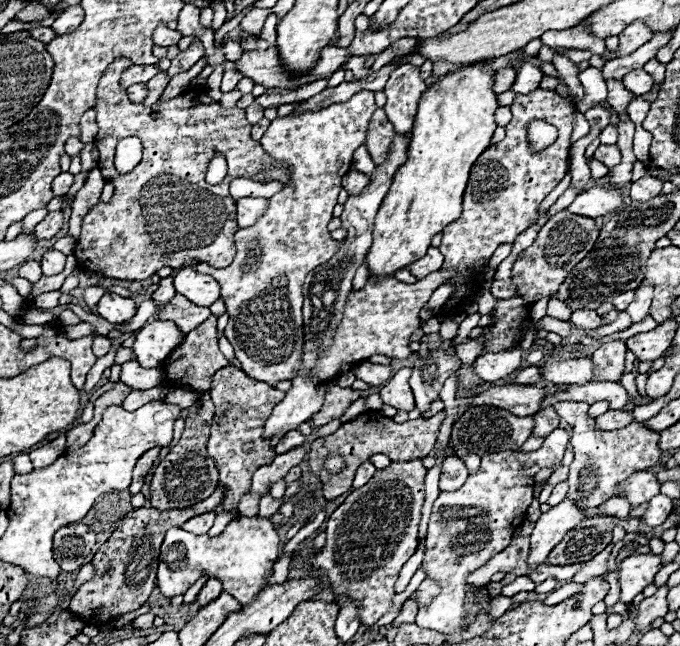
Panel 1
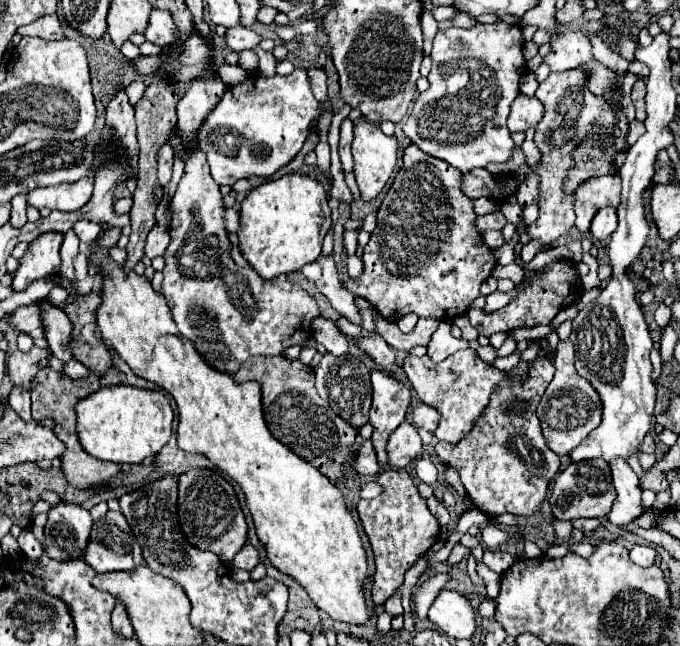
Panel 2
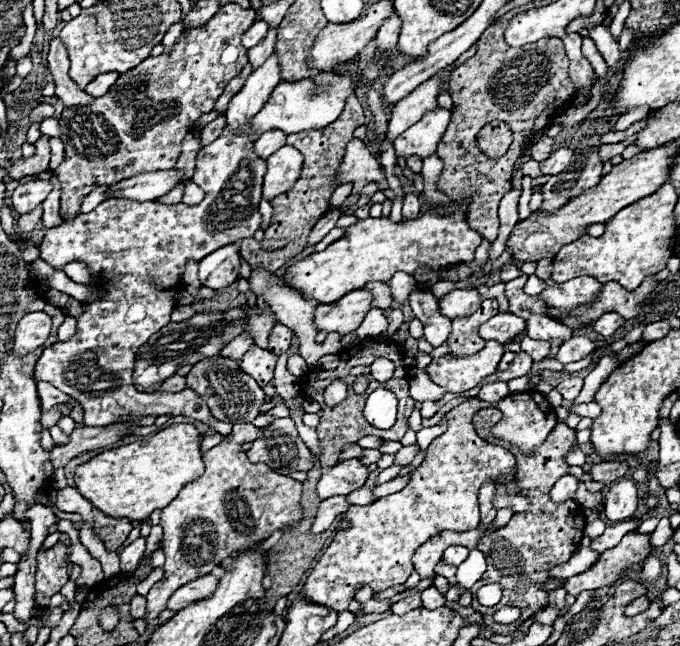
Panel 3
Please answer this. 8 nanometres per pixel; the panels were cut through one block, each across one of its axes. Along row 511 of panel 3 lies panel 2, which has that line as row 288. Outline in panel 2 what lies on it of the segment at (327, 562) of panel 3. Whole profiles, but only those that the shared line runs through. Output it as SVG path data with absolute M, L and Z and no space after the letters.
M410 144L404 150L404 166L396 174L378 210L378 226L364 248L364 274L348 280L346 288L366 298L386 320L398 320L408 312L418 314L418 318L436 320L450 320L466 314L470 304L480 296L480 284L498 264L496 256L482 240L476 218L474 200L462 192L462 172L440 158L424 154L416 144Z

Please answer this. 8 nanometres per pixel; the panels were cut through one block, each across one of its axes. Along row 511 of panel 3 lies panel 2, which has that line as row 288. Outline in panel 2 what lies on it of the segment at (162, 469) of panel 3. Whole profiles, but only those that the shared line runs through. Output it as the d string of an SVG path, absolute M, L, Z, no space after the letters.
M100 244L94 246L94 250L92 250L88 262L98 270L98 278L100 278L100 282L102 282L102 286L100 286L102 304L100 304L98 310L96 310L96 322L98 322L100 334L102 334L102 338L104 338L106 342L110 340L112 348L114 348L114 350L120 354L120 358L134 370L134 374L138 374L138 376L142 376L142 378L146 378L146 380L150 380L150 382L154 382L154 384L166 388L166 390L174 396L174 400L176 400L176 404L178 404L178 414L180 414L178 432L180 432L180 446L182 446L182 450L186 450L186 452L202 452L204 456L208 456L212 462L216 462L224 472L228 472L228 474L240 484L240 488L242 488L244 494L246 494L246 502L248 502L248 508L250 508L250 512L252 512L252 518L254 518L254 524L256 524L258 538L264 542L264 546L266 546L266 550L268 550L270 562L272 562L280 572L284 572L284 574L292 576L294 580L298 580L298 584L304 586L304 588L308 590L310 598L314 600L314 604L316 604L320 610L324 610L330 618L334 618L334 620L338 620L338 622L358 624L358 626L366 624L366 622L370 620L370 610L368 610L368 604L366 604L366 598L364 598L364 580L366 580L366 572L368 572L368 562L366 562L366 550L364 550L364 544L362 544L362 538L360 538L360 532L358 532L358 524L354 522L354 518L352 518L348 506L344 504L342 492L336 488L336 484L332 484L324 474L318 472L316 466L310 466L306 460L298 458L292 450L288 450L286 446L282 446L282 444L270 434L270 430L268 430L268 426L266 426L266 422L264 422L264 412L262 412L262 384L256 382L256 380L248 380L248 382L238 384L238 382L234 382L234 378L232 378L230 374L220 372L220 370L214 370L214 368L198 354L198 350L196 350L196 346L194 346L194 342L192 342L190 338L182 338L180 334L176 334L176 324L174 324L174 320L172 320L172 314L170 314L170 308L168 308L168 304L166 304L164 294L162 294L162 292L156 292L146 276L138 276L134 270L124 272L124 268L122 268L120 264L116 264L116 262L110 258L110 248L102 248Z

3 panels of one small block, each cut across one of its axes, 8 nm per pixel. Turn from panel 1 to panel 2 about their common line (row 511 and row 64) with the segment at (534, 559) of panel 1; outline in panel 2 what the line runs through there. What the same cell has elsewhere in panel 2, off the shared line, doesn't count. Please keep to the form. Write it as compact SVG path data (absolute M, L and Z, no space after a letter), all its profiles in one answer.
M562 30L558 40L550 44L552 52L546 62L554 72L572 70L574 66L582 66L592 60L592 42L588 36L572 30Z

